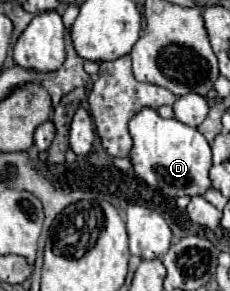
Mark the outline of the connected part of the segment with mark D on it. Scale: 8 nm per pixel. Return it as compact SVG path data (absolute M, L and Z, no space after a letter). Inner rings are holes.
M143 108L129 124L133 136L131 162L135 174L145 180L151 188L165 192L167 196L203 196L211 188L209 168L211 168L211 148L205 136L191 126L175 118L161 118L153 108Z

